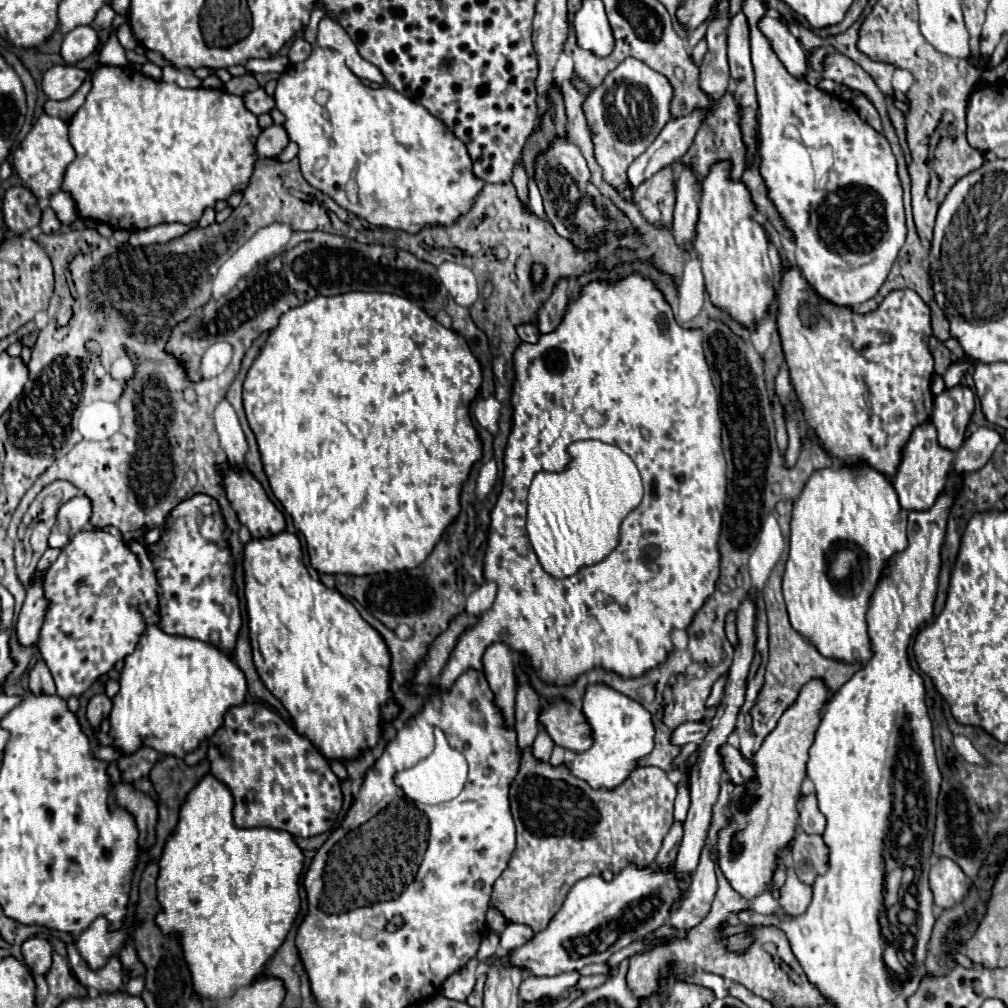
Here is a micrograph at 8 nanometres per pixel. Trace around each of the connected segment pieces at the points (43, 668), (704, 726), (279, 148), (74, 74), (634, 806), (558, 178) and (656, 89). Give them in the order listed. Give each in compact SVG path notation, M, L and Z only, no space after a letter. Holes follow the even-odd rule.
M39 660L29 674L29 690L33 694L55 694L55 682L43 660Z
M701 720L701 722L685 722L685 724L677 726L675 732L671 734L671 744L675 744L675 746L685 746L689 742L701 744L703 736L707 736L707 732L709 732L709 724L705 720Z
M273 124L273 126L265 128L259 134L259 138L257 138L257 154L261 158L275 158L287 148L287 144L289 144L289 136L287 136L285 128Z
M53 66L43 76L43 92L51 100L65 100L79 90L87 76L89 72L77 66Z
M519 674L517 682L519 688L515 704L515 732L521 750L521 764L509 790L511 814L517 826L517 848L509 860L509 866L493 886L491 906L499 910L509 922L527 924L533 932L541 932L561 908L567 892L577 880L591 874L601 874L603 870L619 874L627 864L643 864L645 868L655 860L663 838L673 824L673 802L677 796L677 786L661 768L637 766L635 770L631 770L631 776L627 776L627 780L619 784L619 788L615 788L615 792L603 792L603 788L591 788L585 780L571 776L571 772L567 772L567 764L551 766L549 762L537 760L533 756L533 740L539 732L539 698L529 686L525 674Z
M553 138L549 148L535 156L535 182L543 198L545 214L555 226L557 234L573 240L573 244L579 248L595 248L593 240L603 230L625 232L629 228L629 220L611 204L611 200L601 196L599 190L589 184L589 168L585 158L569 138Z
M635 58L623 60L613 72L609 72L605 76L603 84L593 88L583 100L583 112L587 116L589 130L591 130L591 136L593 136L593 154L595 154L597 164L603 170L603 180L607 184L611 184L625 200L631 200L631 194L633 194L633 188L627 180L627 168L637 156L641 156L647 150L647 146L659 136L663 126L671 120L669 104L671 104L671 84L669 84L669 80L663 74L655 72L653 68L649 68L647 64L643 64L641 60L635 60ZM617 82L625 82L631 90L635 88L637 94L639 94L639 102L637 102L635 110L625 114L625 118L617 110L617 122L613 124L605 116L607 106L605 106L603 98L605 98L607 90L615 88Z

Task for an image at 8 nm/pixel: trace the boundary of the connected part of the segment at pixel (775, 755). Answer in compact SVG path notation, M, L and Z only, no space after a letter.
M819 678L809 680L801 688L795 704L783 712L777 726L773 728L773 732L763 740L761 748L751 756L749 762L755 770L755 776L751 780L747 780L747 784L737 784L731 792L729 824L725 828L721 828L717 834L717 864L719 864L721 872L725 874L725 878L729 880L731 888L737 894L741 894L745 900L753 900L753 898L761 896L763 892L771 890L773 874L779 868L779 854L795 838L797 820L799 820L797 804L801 798L801 784L807 776L807 772L805 772L807 750L813 744L815 728L819 726L821 712L823 712L825 704L829 702L829 698L831 698L831 694L829 694L827 684L823 684L823 680L819 680Z

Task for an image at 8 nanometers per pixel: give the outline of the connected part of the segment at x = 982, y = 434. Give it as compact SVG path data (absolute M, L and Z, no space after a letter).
M973 426L971 438L961 446L961 450L955 452L955 462L953 462L955 472L965 474L965 472L975 472L983 468L1001 442L1003 438L997 430L987 426L981 426L981 428Z

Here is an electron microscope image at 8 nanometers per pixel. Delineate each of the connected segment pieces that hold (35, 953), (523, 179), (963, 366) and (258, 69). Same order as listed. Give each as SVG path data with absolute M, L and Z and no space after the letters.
M31 938L23 942L23 958L35 976L43 976L51 968L51 944L45 938Z
M517 160L517 162L515 162L515 172L513 172L511 180L513 180L515 188L517 188L519 198L521 198L525 204L529 204L529 198L527 198L527 172L525 172L525 168L523 168L521 160Z
M967 358L953 362L953 364L949 366L949 370L945 372L945 376L943 376L945 386L947 386L947 388L953 388L953 386L961 384L961 378L963 378L965 372L973 372L973 366L967 362Z
M274 56L267 59L251 59L245 65L248 72L251 73L267 73L275 72L282 74L290 65L290 61L286 56Z

